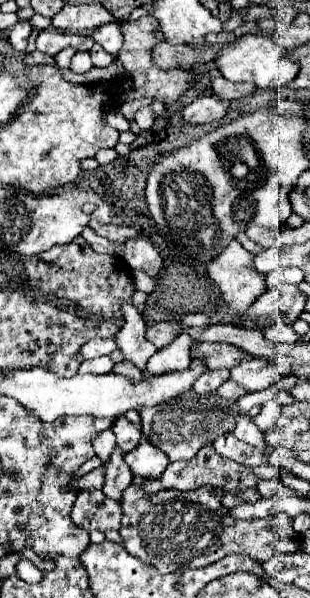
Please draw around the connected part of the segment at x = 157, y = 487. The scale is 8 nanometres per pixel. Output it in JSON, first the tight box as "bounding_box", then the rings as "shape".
{"bounding_box":[135,445,259,495],"shape":[[[205,445],[203,449],[199,449],[199,453],[191,459],[191,461],[175,461],[169,463],[167,469],[163,471],[161,477],[157,479],[149,479],[149,481],[135,481],[147,495],[155,495],[163,489],[177,489],[177,491],[191,491],[197,489],[197,485],[221,485],[225,491],[241,491],[245,489],[245,485],[257,485],[259,477],[245,465],[239,465],[231,459],[221,457],[219,453],[215,453],[215,449],[211,445]]]}

